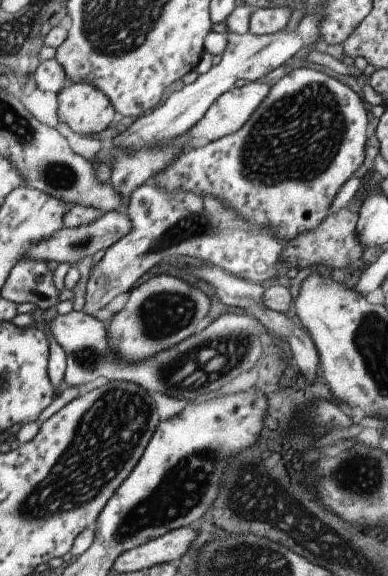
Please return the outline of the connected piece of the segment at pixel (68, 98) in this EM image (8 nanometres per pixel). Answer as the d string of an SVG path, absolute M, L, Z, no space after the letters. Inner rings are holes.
M75 82L57 93L57 120L72 133L90 136L114 124L117 115L109 99L89 82Z

